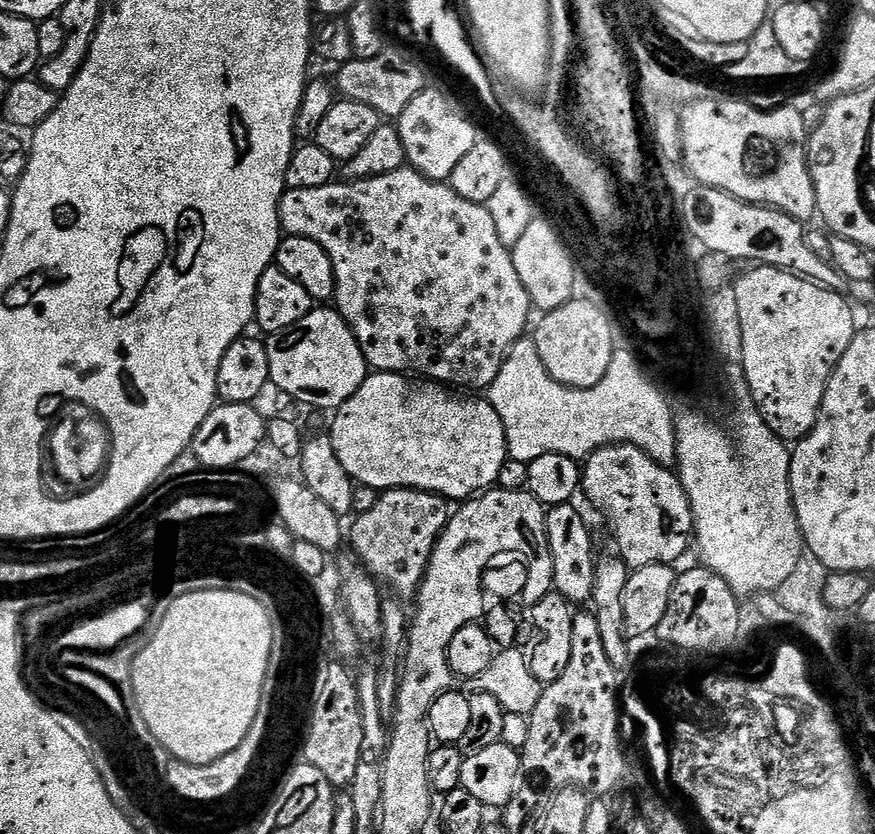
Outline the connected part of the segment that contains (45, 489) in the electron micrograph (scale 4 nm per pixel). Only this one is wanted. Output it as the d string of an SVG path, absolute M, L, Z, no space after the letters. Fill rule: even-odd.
M44 392L36 404L36 420L40 420L40 436L36 436L36 488L40 488L40 496L52 504L72 504L72 500L84 500L96 488L104 488L104 480L112 472L112 456L116 456L116 436L112 436L108 416L80 396ZM60 466L68 466L68 470L64 472Z

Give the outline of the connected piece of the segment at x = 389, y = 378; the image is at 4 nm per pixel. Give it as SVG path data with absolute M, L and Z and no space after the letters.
M373 371L345 404L335 409L332 420L332 449L342 462L342 470L356 484L377 490L416 488L434 492L449 502L464 502L496 484L502 462L510 459L506 430L498 410L487 398L461 394L427 378L413 378L399 372Z

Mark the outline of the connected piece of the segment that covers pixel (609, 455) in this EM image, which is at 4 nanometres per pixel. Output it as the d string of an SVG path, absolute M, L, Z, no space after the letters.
M607 444L586 457L582 464L582 476L593 506L608 519L612 527L612 536L616 539L615 551L627 562L629 569L659 564L675 565L676 559L690 548L694 536L692 507L680 485L679 475L673 469L662 467L632 444Z

